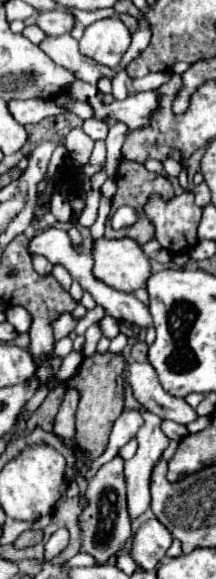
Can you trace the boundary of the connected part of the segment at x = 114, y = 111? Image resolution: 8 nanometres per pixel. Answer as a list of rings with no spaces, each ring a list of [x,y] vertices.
[[[97,92],[93,98],[87,98],[87,104],[93,108],[97,120],[121,120],[135,130],[139,124],[143,124],[143,120],[151,118],[155,104],[159,104],[159,96],[155,96],[155,92],[139,92],[129,94],[125,100],[113,100],[111,104],[105,104],[103,94]]]

